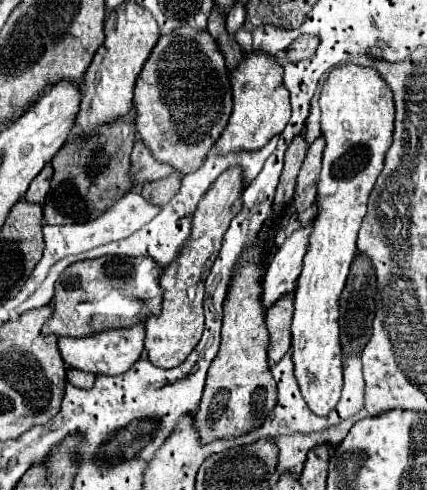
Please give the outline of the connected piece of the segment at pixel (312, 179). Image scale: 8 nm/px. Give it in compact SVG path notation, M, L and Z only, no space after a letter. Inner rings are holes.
M318 137L308 147L304 165L298 173L298 185L296 185L296 193L294 193L294 205L296 205L298 213L308 211L314 203L316 187L318 187L318 175L320 175L320 163L322 163L322 149L324 149L324 141L322 141L322 137Z

